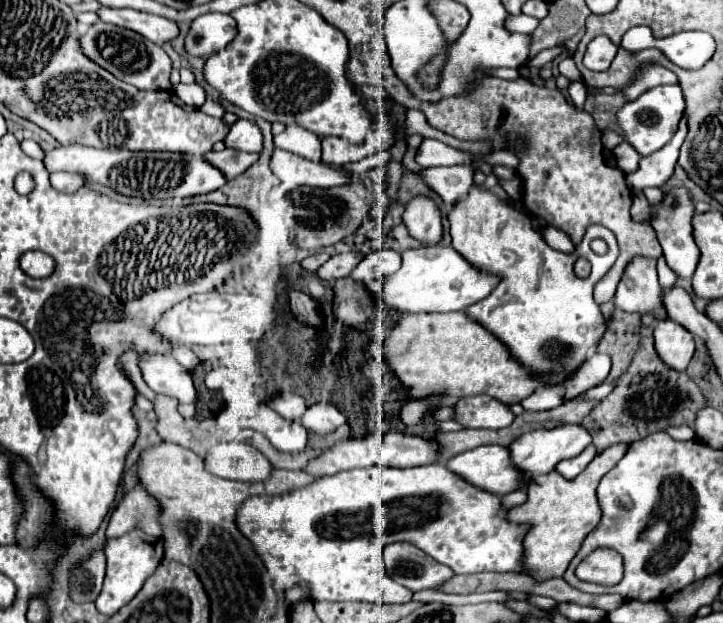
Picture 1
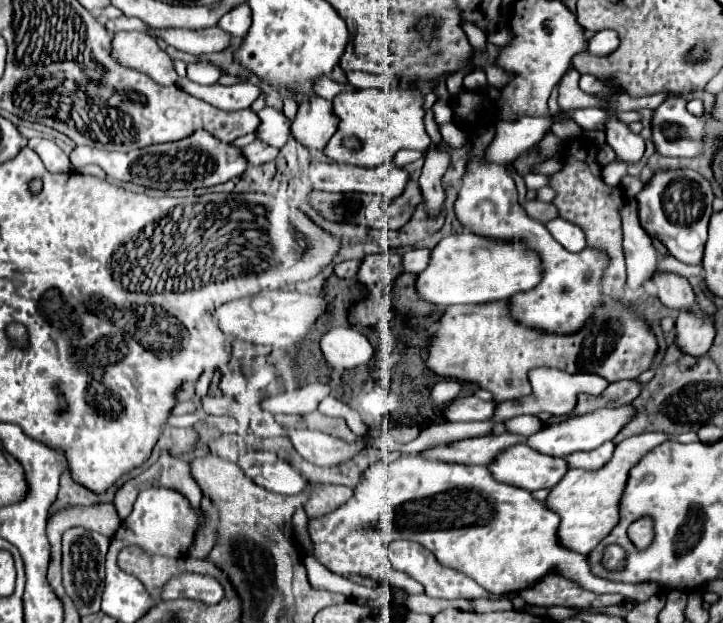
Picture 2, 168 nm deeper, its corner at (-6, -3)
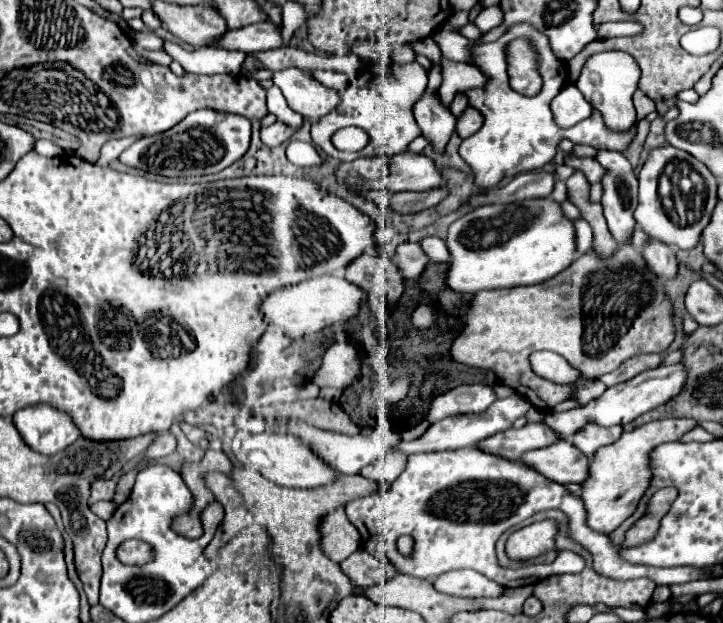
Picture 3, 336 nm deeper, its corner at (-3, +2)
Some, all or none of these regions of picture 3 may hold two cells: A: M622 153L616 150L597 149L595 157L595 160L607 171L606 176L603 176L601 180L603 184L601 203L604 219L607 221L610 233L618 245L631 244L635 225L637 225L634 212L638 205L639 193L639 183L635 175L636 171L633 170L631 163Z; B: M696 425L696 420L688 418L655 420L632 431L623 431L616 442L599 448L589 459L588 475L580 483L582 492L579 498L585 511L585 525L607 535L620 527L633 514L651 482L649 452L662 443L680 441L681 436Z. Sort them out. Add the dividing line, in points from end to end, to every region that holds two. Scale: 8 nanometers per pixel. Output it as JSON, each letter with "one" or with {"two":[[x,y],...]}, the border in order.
{"A":"one","B":"one"}

